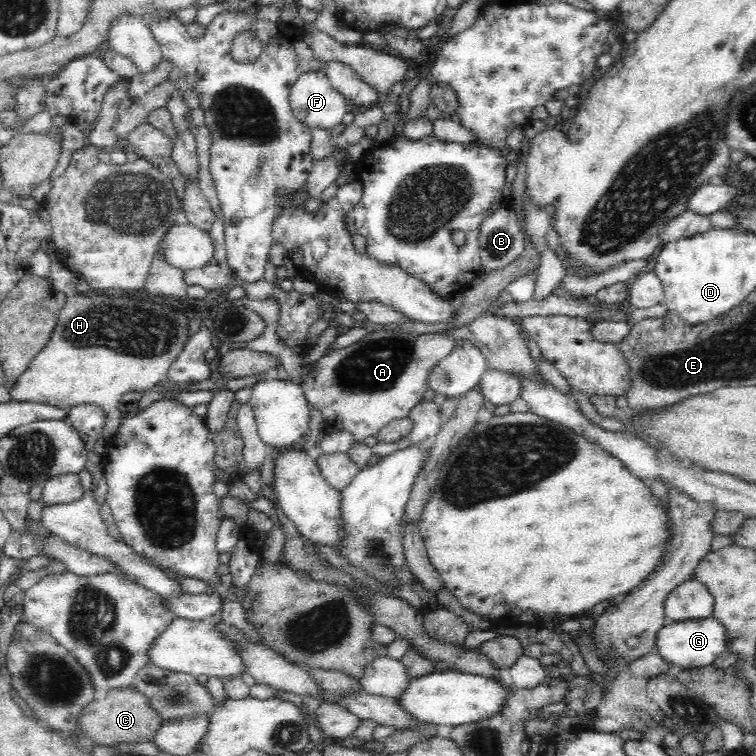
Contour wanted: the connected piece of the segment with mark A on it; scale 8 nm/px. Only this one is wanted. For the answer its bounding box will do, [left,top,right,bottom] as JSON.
[299,328,456,442]

